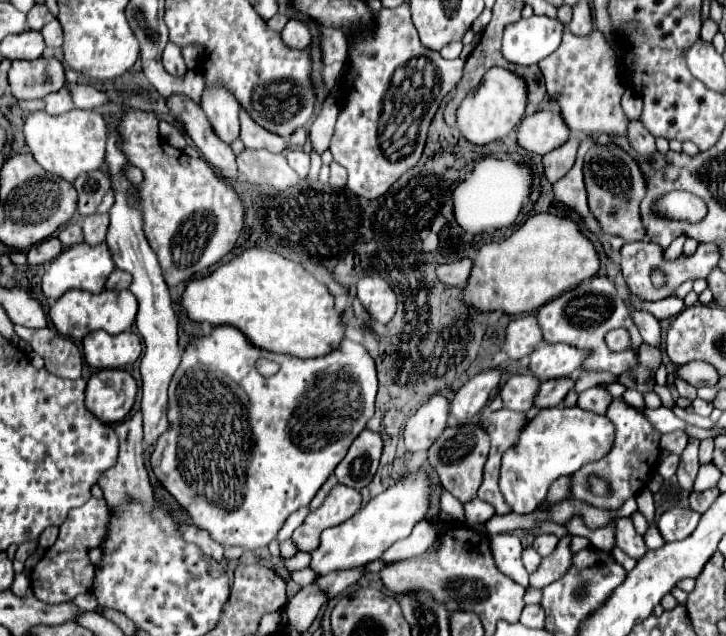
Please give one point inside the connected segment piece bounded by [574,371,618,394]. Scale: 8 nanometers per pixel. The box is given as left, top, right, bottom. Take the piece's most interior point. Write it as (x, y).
(588, 379)

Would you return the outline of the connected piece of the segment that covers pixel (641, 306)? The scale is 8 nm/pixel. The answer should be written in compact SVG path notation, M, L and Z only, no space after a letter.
M628 290L627 304L635 310L643 310L653 314L657 320L673 320L675 314L679 314L684 309L683 299L670 296L659 300L659 302L645 302L640 300Z

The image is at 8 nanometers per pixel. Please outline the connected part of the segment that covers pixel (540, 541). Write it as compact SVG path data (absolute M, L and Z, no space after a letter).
M543 534L543 536L535 538L535 542L533 542L533 548L535 548L543 558L549 556L549 554L555 550L555 546L557 546L557 536L555 536L555 534Z

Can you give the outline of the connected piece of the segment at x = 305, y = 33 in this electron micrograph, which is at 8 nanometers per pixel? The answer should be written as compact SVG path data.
M291 18L291 20L287 22L287 26L283 28L283 32L281 32L281 38L283 38L285 46L303 50L303 48L307 48L307 46L311 44L313 32L311 32L309 26L305 26L305 24L301 22L301 18Z

